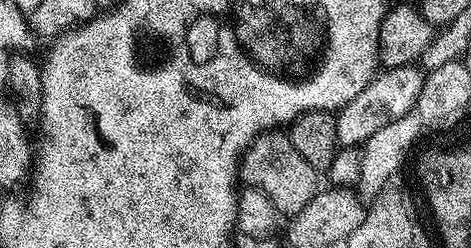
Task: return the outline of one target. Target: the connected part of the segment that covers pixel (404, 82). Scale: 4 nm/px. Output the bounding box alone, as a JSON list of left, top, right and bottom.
[335,67,424,148]

